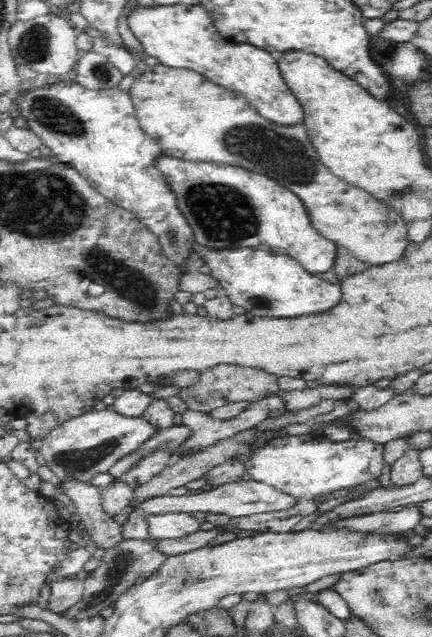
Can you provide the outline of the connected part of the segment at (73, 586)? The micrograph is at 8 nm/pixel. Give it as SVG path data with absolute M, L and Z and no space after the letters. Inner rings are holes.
M83 577L64 578L50 583L48 595L48 610L56 614L64 615L64 612L72 609L74 604L80 602L85 590Z

